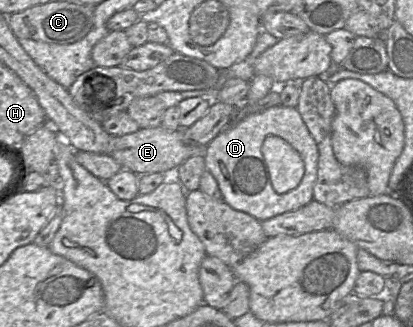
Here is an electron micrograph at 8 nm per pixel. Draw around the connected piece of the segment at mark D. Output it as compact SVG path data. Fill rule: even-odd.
M277 105L233 122L205 147L204 158L206 169L217 180L223 200L232 208L248 213L259 221L299 209L313 200L319 152L296 107ZM268 135L286 140L299 152L305 163L305 173L300 184L286 193L278 193L273 189L268 166L261 151L263 141Z

